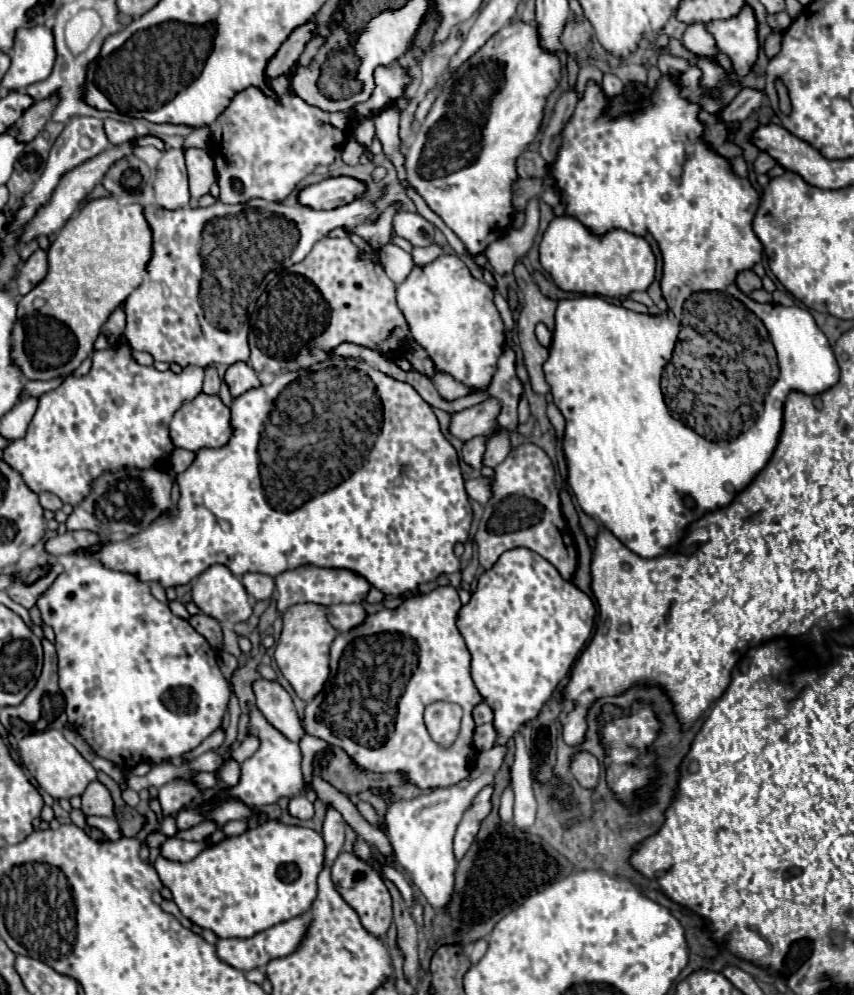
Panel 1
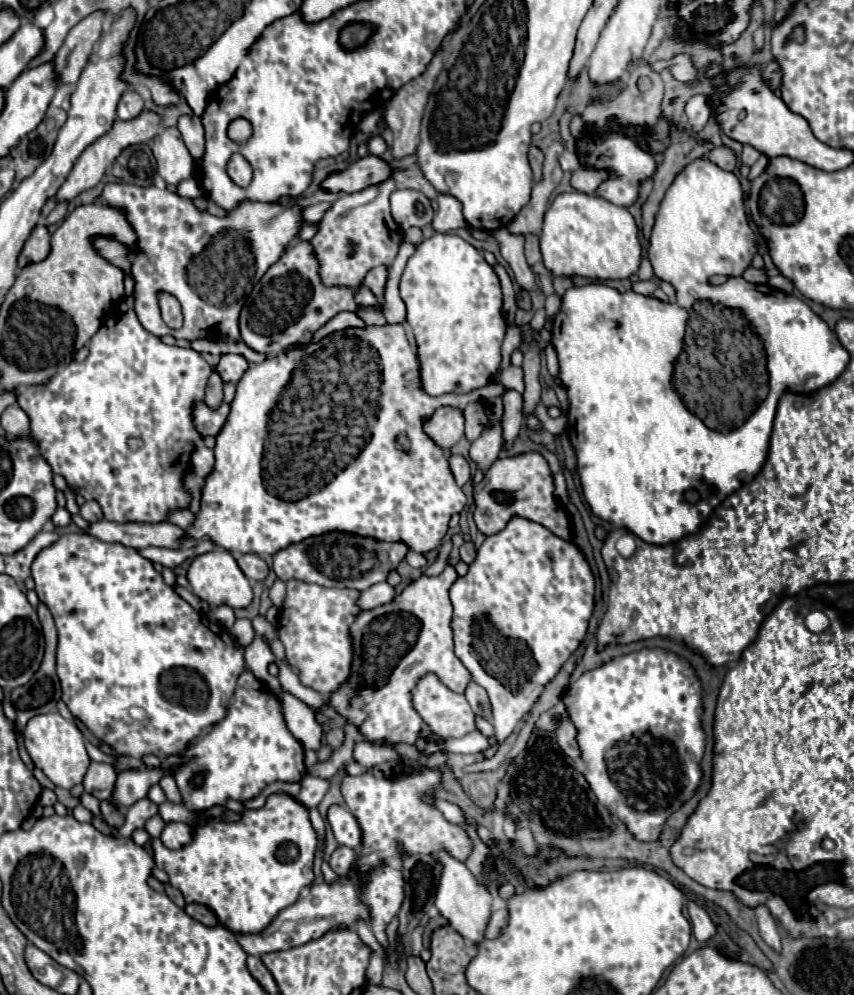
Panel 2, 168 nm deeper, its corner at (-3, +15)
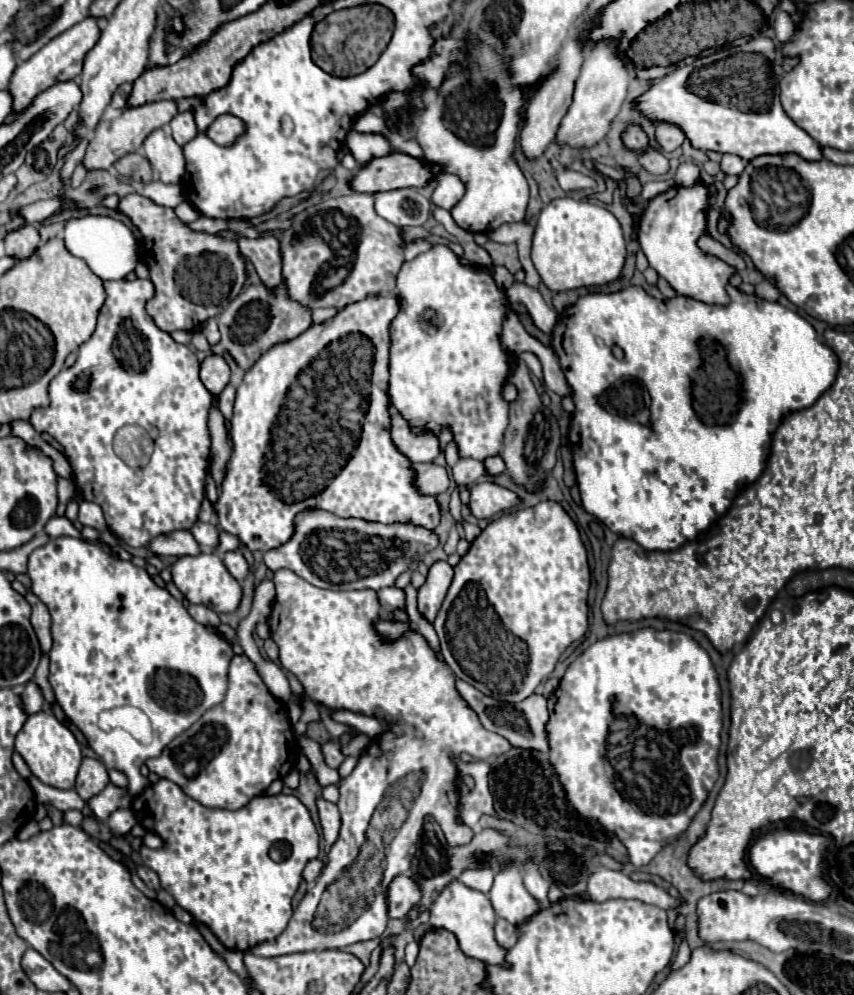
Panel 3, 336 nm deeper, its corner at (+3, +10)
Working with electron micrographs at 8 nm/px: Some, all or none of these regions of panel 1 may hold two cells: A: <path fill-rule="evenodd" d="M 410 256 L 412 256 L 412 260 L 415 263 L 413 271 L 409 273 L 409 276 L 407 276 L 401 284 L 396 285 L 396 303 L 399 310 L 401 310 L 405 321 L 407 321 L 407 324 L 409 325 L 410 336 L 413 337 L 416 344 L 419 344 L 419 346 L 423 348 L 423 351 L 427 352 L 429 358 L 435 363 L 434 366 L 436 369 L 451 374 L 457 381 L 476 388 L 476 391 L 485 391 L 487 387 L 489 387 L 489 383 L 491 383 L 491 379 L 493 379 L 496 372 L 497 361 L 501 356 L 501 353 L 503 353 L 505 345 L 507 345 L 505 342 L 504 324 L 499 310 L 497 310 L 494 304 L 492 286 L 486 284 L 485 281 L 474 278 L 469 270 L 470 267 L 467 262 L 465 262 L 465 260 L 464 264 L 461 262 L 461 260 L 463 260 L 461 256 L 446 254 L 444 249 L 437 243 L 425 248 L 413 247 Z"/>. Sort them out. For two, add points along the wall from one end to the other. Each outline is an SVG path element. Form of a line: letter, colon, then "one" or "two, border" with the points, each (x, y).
A: two, border (444, 253), (430, 263), (423, 266), (415, 266)

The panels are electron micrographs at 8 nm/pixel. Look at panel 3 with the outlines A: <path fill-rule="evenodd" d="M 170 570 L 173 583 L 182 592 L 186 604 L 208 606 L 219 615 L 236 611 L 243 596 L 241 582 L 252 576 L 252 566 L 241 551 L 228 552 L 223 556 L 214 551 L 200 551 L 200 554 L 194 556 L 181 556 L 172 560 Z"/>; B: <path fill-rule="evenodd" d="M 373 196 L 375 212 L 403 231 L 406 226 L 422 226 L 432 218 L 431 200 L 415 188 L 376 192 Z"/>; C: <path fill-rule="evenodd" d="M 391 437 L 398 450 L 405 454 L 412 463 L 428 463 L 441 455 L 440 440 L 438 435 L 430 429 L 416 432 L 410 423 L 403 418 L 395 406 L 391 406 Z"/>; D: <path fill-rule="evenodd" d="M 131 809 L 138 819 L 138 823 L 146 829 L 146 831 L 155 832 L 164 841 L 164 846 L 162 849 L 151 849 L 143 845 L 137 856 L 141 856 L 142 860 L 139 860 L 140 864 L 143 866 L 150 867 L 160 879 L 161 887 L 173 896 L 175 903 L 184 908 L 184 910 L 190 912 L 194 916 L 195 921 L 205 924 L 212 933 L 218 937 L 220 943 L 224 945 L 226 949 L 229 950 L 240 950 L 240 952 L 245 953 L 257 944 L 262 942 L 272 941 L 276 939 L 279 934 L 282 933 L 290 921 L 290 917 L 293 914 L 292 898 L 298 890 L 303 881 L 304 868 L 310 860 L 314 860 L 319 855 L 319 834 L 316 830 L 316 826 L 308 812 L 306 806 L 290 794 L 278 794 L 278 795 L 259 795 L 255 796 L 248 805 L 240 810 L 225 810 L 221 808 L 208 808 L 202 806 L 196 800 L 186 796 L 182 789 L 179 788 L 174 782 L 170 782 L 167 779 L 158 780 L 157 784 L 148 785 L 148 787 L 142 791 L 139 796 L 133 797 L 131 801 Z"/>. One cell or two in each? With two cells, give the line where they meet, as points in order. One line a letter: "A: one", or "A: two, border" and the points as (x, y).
A: two, border (222, 556), (225, 567), (240, 583)
B: one
C: one
D: one

